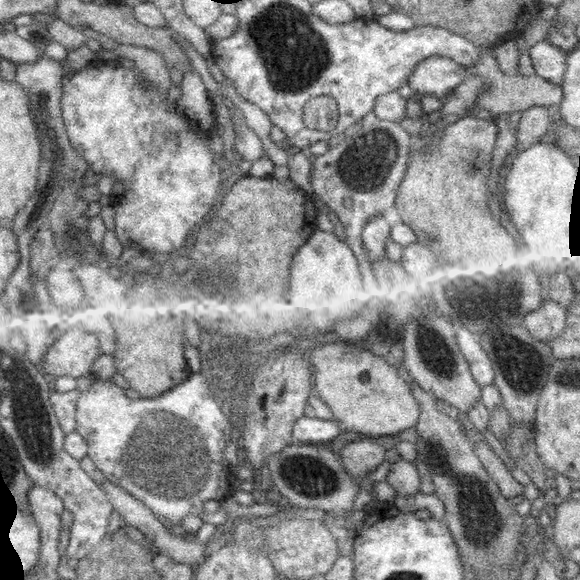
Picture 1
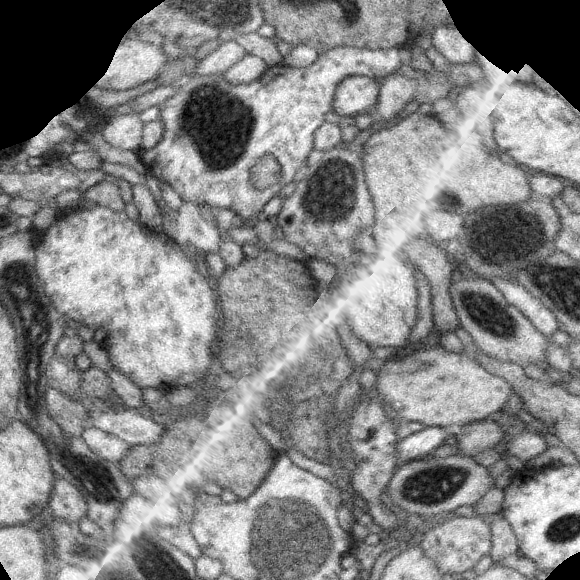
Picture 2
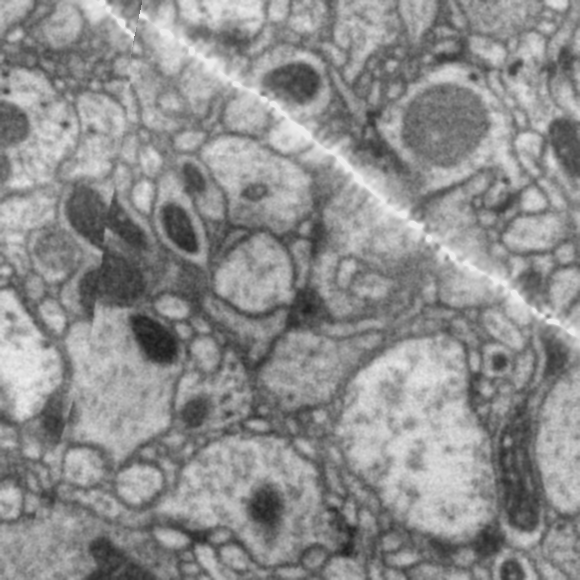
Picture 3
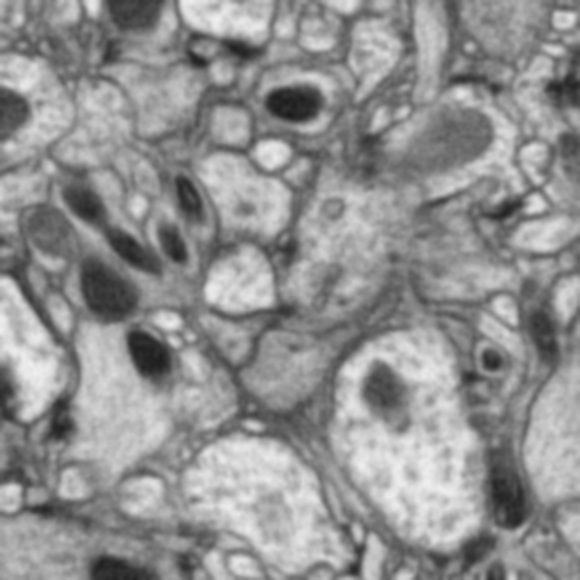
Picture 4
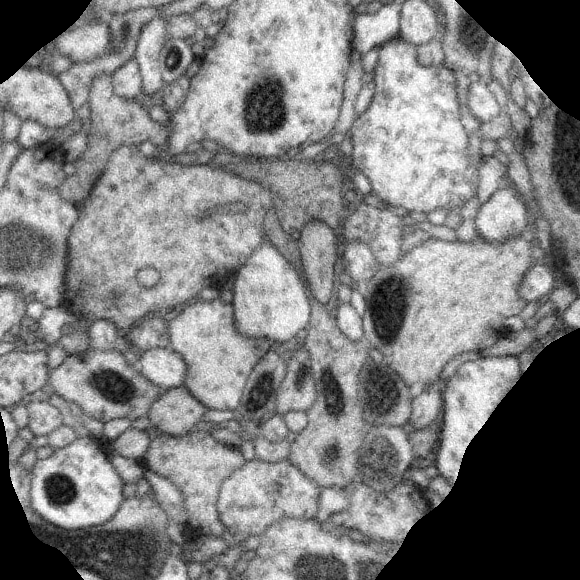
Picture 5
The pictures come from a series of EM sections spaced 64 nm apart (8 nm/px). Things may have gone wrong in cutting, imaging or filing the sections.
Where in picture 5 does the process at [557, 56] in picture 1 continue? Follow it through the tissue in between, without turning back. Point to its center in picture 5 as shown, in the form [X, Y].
[579, 312]

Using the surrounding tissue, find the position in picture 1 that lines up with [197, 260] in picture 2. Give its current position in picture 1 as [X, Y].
[227, 156]

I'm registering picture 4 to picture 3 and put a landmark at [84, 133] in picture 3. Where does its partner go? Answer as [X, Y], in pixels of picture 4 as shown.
[81, 116]

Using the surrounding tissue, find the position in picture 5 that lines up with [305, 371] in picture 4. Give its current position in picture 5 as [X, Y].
[294, 175]

